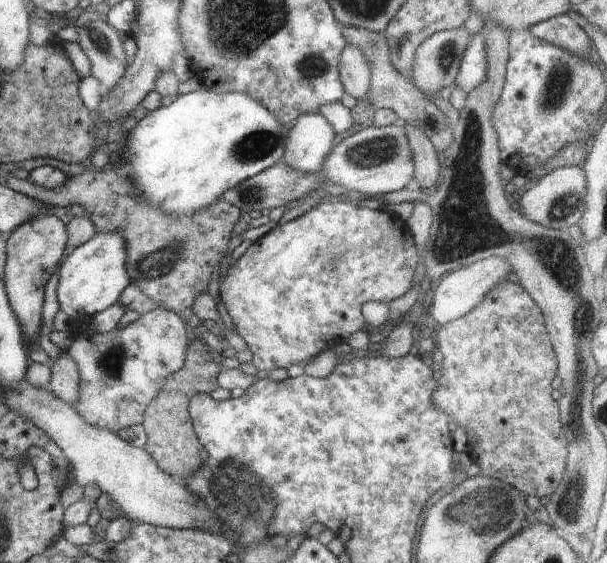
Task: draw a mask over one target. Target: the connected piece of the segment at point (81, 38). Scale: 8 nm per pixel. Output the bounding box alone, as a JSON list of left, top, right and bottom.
[74,17,129,100]

